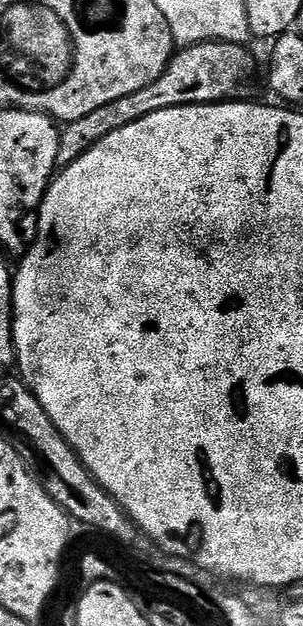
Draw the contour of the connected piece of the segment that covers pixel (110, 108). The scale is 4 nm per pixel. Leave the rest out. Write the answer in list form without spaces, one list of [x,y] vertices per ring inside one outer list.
[[[219,41],[181,46],[173,54],[168,68],[150,85],[146,85],[146,89],[138,89],[138,93],[130,93],[127,97],[118,97],[118,101],[110,101],[94,109],[94,113],[78,117],[78,121],[63,124],[58,145],[57,168],[70,166],[91,147],[98,145],[102,137],[110,137],[110,133],[126,129],[126,125],[134,125],[134,121],[142,121],[142,117],[150,113],[175,107],[196,107],[199,103],[236,101],[247,96],[244,94],[252,87],[252,55],[248,49],[239,43]]]

